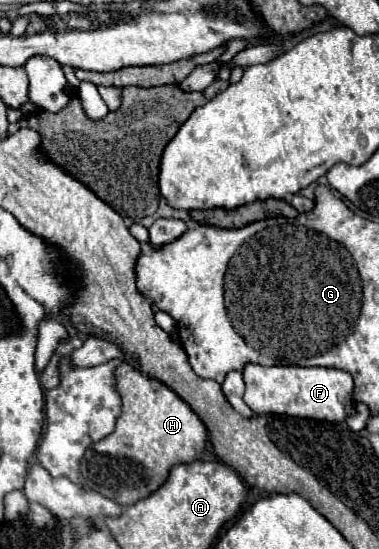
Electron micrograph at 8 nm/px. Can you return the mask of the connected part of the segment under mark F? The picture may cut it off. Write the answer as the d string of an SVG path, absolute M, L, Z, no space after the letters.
M246 364L242 368L242 376L246 382L244 402L256 414L286 414L296 418L314 418L314 420L328 420L328 422L342 422L352 412L352 376L338 368L304 368L304 366L260 366L260 364Z

